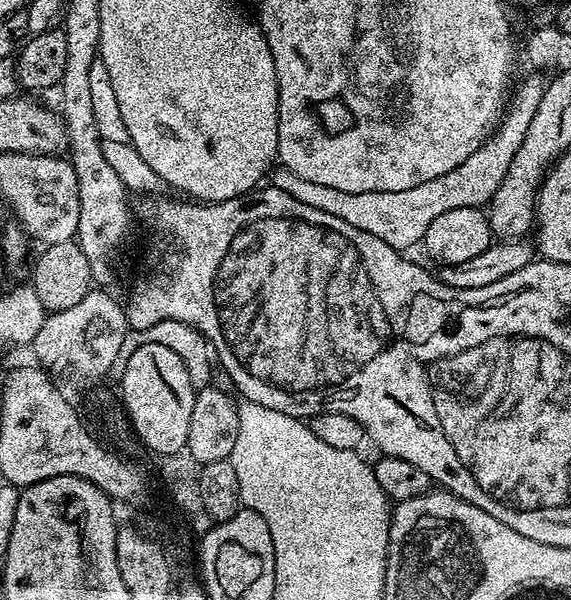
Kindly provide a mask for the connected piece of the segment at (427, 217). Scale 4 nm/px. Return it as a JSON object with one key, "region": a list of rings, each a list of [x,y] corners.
{"region":[[[535,77],[529,78],[516,91],[511,110],[509,105],[507,115],[504,114],[503,126],[501,123],[494,130],[495,138],[493,133],[490,139],[484,140],[477,151],[473,151],[473,155],[469,155],[469,159],[465,159],[465,163],[461,163],[453,171],[437,179],[429,179],[429,183],[409,187],[409,191],[337,191],[337,187],[312,183],[282,167],[272,172],[272,186],[293,195],[309,207],[317,207],[317,211],[337,215],[337,219],[345,219],[349,227],[357,227],[357,231],[365,231],[381,239],[381,243],[389,243],[389,247],[411,251],[407,249],[422,242],[425,231],[429,231],[429,223],[433,223],[437,215],[445,215],[445,211],[453,211],[457,207],[483,207],[491,202],[505,171],[511,165],[517,147],[521,147],[521,139],[525,139],[525,131],[529,131],[529,122],[533,119],[533,111],[537,111],[537,103],[541,103],[544,88],[542,80],[539,82]]]}

